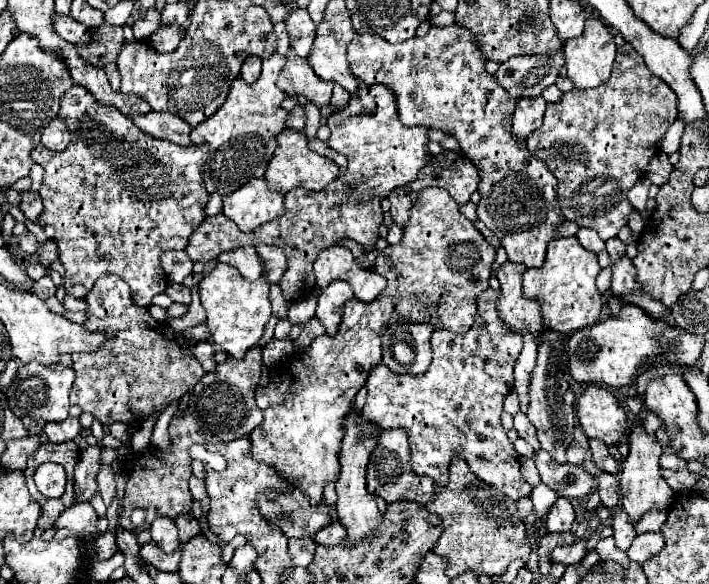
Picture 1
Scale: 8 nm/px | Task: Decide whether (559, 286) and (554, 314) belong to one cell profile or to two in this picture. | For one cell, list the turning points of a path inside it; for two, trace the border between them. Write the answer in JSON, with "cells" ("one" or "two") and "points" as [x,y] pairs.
{"cells":"one","points":[[559,300]]}

